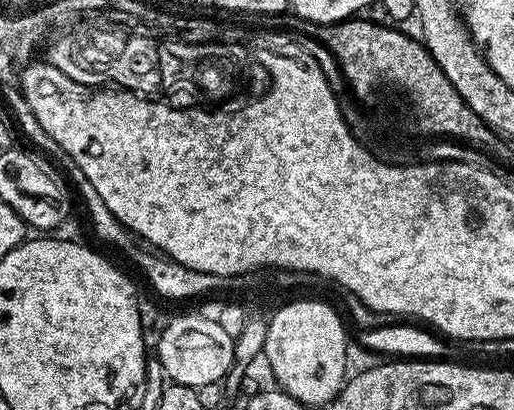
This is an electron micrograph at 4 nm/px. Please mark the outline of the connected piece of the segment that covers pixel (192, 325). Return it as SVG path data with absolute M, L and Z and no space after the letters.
M188 312L174 317L163 328L154 354L171 383L202 390L204 386L221 383L232 366L235 346L236 341L221 329L215 317Z

